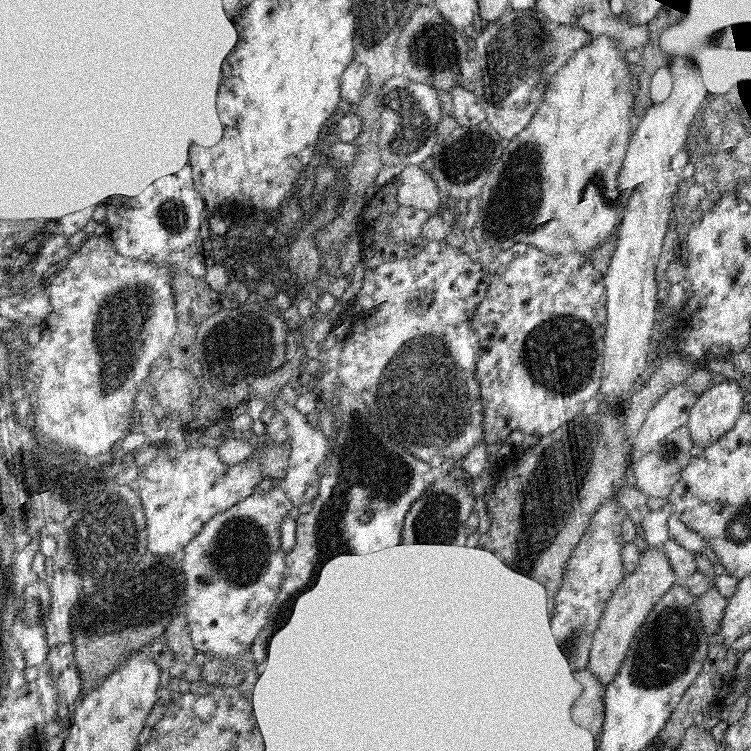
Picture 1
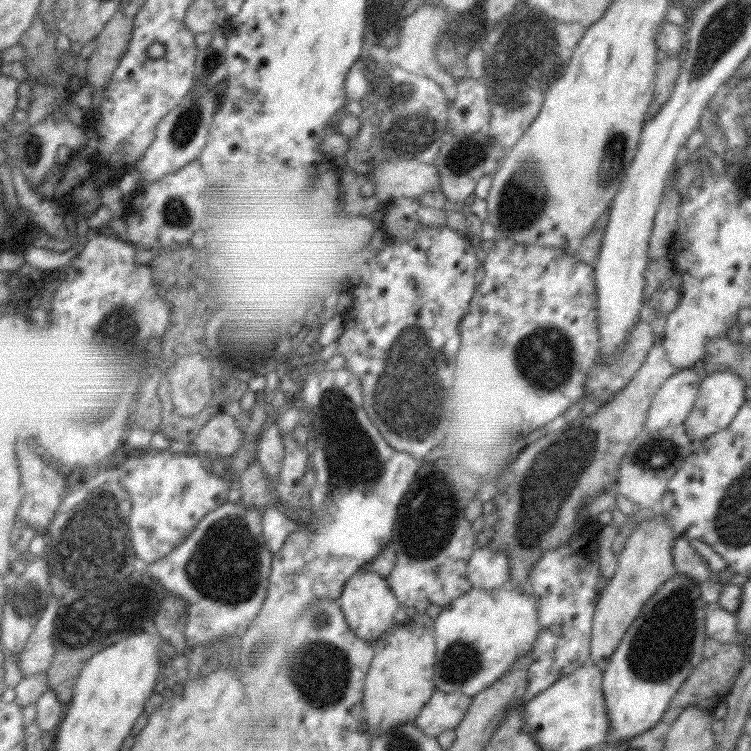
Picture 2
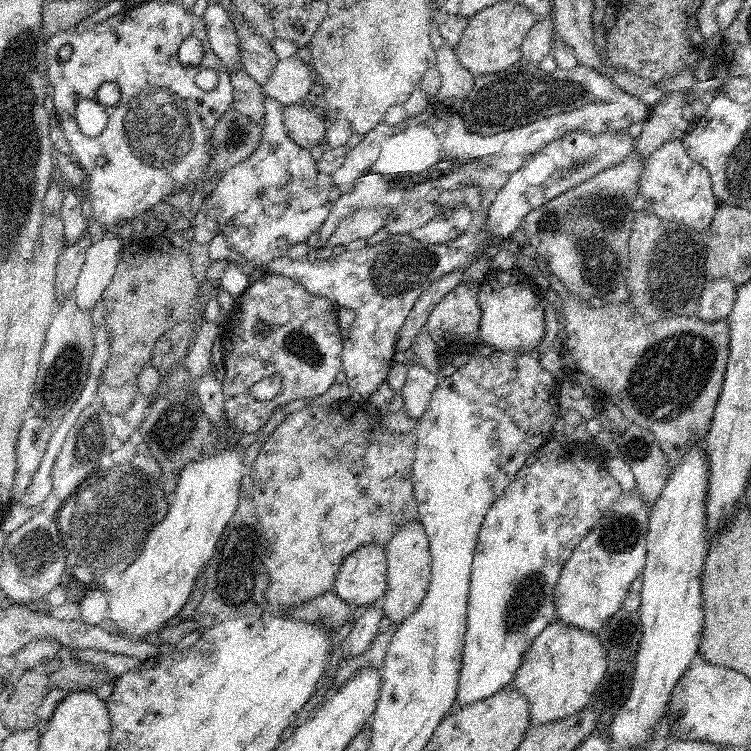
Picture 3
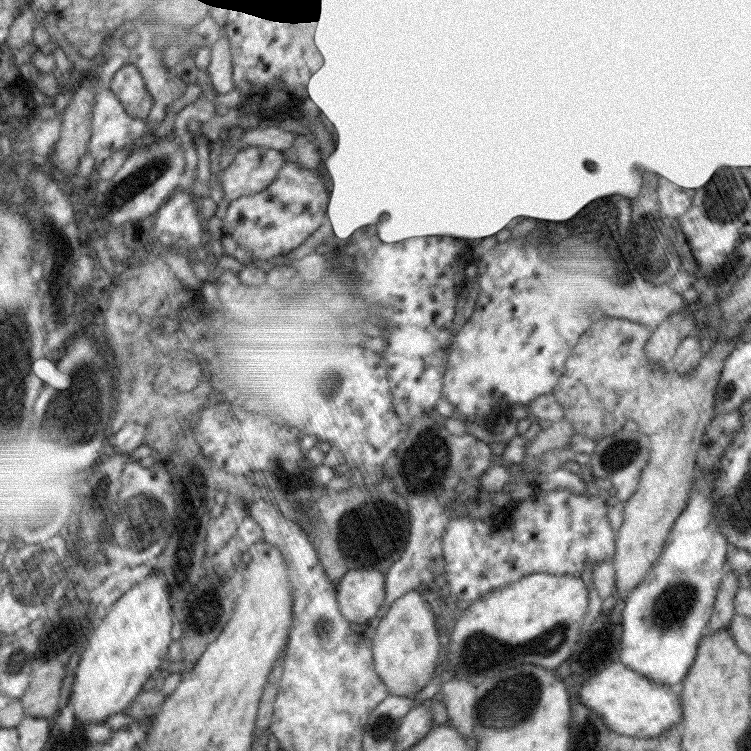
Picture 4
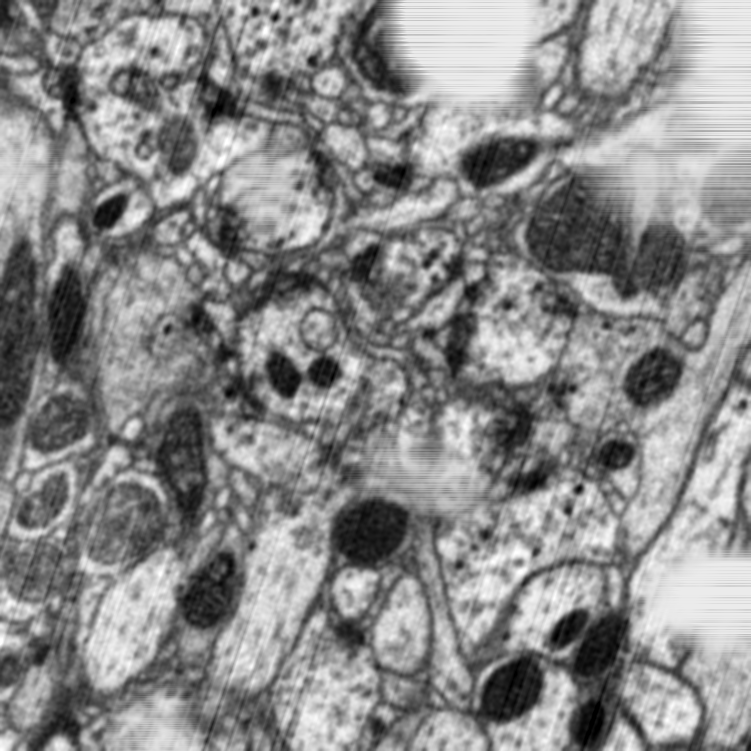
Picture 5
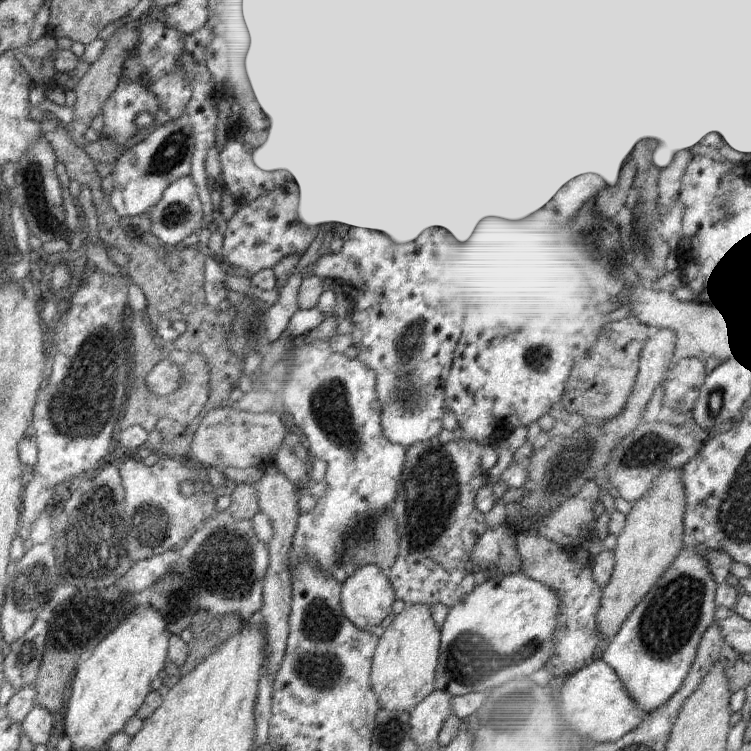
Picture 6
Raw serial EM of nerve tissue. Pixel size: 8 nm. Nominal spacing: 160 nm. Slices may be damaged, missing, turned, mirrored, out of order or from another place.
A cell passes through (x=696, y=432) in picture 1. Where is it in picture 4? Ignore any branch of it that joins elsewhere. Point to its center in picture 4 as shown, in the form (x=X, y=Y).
(x=744, y=370)

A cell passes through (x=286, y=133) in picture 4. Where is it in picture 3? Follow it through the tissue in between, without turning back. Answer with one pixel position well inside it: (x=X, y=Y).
(x=157, y=138)

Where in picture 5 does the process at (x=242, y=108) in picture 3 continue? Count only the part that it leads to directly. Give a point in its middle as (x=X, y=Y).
(x=286, y=137)

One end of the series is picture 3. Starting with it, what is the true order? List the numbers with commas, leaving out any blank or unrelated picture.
3, 5, 4, 6, 2, 1

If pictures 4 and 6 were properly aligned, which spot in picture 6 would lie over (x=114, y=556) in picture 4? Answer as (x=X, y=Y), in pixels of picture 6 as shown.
(x=114, y=556)

